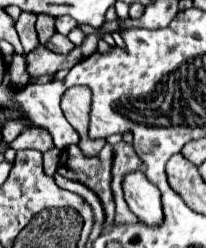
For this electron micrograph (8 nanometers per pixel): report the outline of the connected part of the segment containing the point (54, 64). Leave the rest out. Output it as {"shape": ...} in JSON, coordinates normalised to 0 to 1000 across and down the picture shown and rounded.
{"shape":[[[471,137],[422,145],[422,169],[403,185],[374,185],[354,202],[354,218],[325,218],[325,226],[267,218],[248,202],[228,202],[218,185],[180,185],[170,202],[150,202],[121,226],[131,290],[150,306],[209,306],[209,298],[267,298],[267,290],[286,290],[306,274],[354,274],[374,250],[393,250],[413,234],[393,218],[442,218],[451,185],[471,185]]]}

